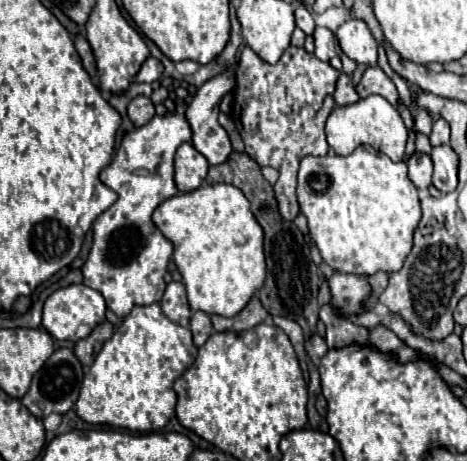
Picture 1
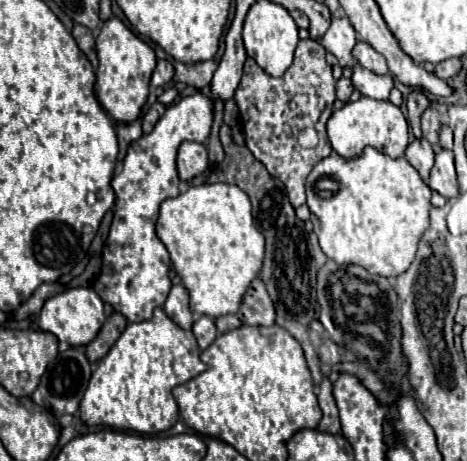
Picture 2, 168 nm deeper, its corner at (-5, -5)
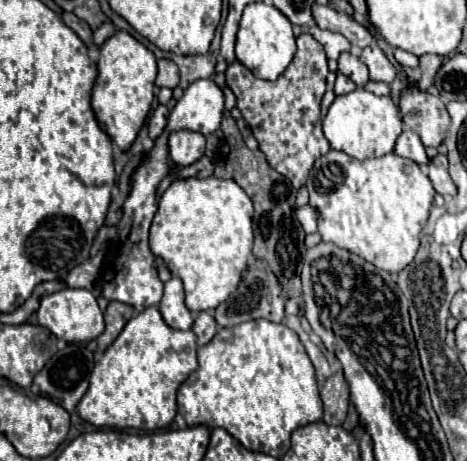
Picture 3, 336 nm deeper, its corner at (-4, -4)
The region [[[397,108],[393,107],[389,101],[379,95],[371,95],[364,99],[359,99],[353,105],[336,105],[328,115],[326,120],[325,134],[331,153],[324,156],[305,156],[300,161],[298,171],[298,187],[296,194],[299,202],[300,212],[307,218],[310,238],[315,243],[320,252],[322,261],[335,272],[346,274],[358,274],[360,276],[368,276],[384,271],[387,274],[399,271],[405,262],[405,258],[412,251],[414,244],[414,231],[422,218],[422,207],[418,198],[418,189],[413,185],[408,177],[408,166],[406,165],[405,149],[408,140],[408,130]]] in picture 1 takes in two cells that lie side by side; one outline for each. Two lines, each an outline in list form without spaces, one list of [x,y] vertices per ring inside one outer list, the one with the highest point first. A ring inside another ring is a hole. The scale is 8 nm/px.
[[[379,95],[359,99],[353,105],[336,105],[326,120],[325,134],[331,153],[351,155],[359,145],[369,145],[393,162],[404,161],[408,130],[397,108]]]
[[[359,145],[351,155],[330,153],[305,156],[300,161],[296,194],[300,212],[307,218],[310,238],[320,252],[322,261],[335,272],[368,276],[384,271],[399,271],[412,251],[414,231],[422,218],[418,189],[408,177],[406,161],[393,162],[387,155],[369,145]]]

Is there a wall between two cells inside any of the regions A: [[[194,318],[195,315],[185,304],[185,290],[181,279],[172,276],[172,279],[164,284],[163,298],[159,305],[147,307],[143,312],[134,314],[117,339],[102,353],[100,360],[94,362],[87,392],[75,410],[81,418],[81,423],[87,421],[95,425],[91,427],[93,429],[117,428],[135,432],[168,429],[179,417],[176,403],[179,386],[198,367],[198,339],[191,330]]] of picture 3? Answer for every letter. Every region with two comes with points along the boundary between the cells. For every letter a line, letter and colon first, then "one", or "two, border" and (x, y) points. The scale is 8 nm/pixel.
A: two, border (158, 306), (160, 315), (170, 326), (182, 330), (190, 330)

